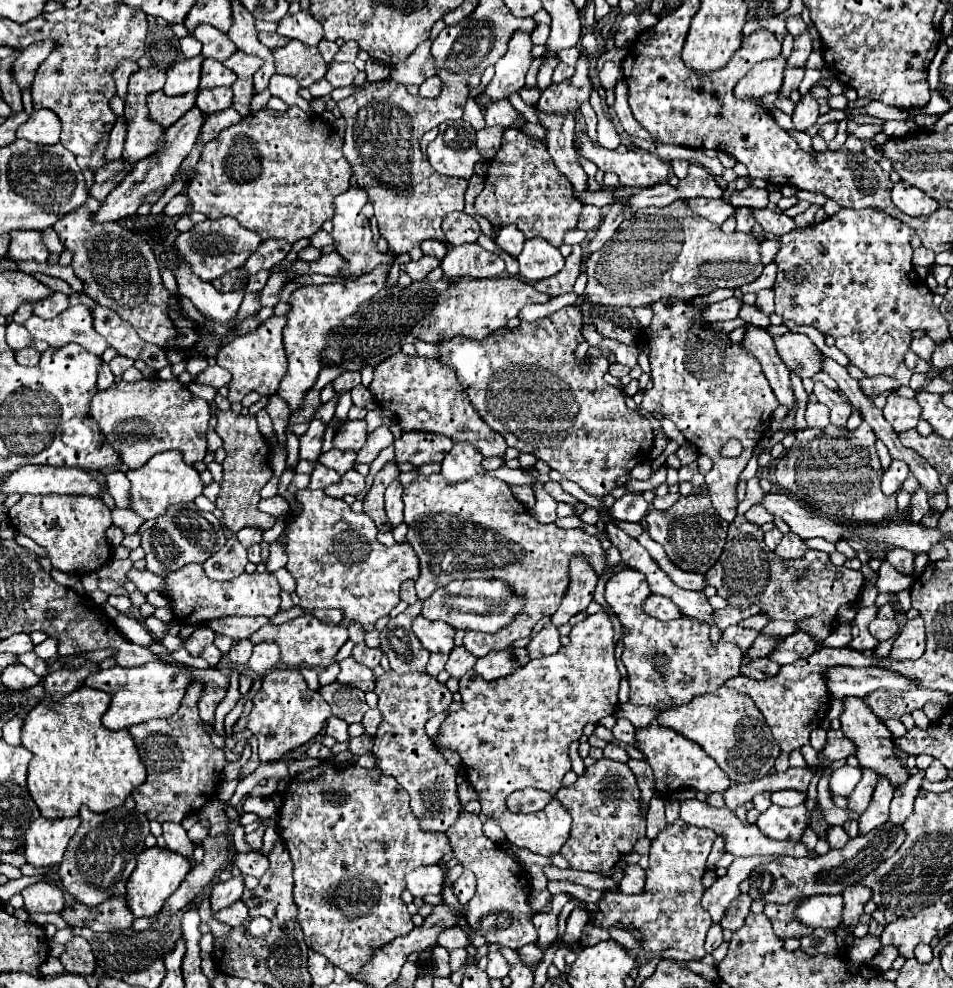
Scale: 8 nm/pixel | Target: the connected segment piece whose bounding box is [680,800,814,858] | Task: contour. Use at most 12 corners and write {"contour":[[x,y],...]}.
{"contour":[[684,800],[680,818],[714,830],[734,856],[814,856],[802,842],[766,838],[728,808]]}

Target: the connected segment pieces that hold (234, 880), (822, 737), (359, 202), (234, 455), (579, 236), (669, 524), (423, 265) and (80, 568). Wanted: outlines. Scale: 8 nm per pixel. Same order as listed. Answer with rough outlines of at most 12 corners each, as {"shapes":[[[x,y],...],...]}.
{"shapes":[[[244,876],[218,882],[212,890],[210,906],[218,912],[240,900]],[[816,728],[810,734],[810,746],[820,752],[826,746],[826,730]],[[350,188],[336,196],[334,250],[346,266],[334,278],[370,274],[396,252],[380,252],[362,206],[368,194]],[[218,412],[222,490],[214,502],[234,534],[272,528],[258,510],[272,478],[256,418]],[[568,230],[564,234],[564,244],[582,244],[586,240],[584,230]],[[706,490],[644,522],[670,562],[706,574],[726,544]],[[424,255],[406,264],[412,280],[422,280],[440,266],[441,260]],[[22,496],[10,524],[54,568],[110,560],[110,508],[86,496]]]}

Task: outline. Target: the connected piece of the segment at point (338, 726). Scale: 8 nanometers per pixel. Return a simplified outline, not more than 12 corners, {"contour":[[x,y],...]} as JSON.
{"contour":[[330,718],[326,734],[336,742],[348,742],[348,724]]}

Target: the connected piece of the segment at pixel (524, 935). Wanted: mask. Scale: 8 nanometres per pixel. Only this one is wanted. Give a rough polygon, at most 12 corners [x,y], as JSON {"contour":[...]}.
{"contour":[[462,812],[446,836],[478,880],[466,904],[488,944],[538,942],[526,870]]}

